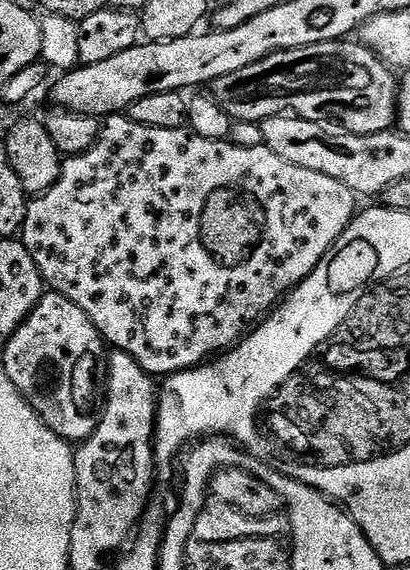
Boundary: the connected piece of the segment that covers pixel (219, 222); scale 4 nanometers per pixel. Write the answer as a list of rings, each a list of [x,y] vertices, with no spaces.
[[[126,114],[109,115],[102,120],[99,140],[85,153],[63,159],[63,171],[49,190],[32,198],[27,204],[21,241],[29,249],[29,257],[37,265],[44,284],[54,294],[69,297],[73,305],[85,309],[89,321],[100,336],[114,350],[133,357],[152,377],[175,375],[192,367],[206,364],[212,357],[226,353],[244,338],[286,296],[317,269],[317,265],[334,248],[335,242],[345,233],[357,214],[357,196],[341,181],[325,177],[325,173],[313,173],[313,169],[301,169],[281,161],[277,153],[265,146],[239,146],[222,139],[206,139],[190,129],[161,129],[144,123],[135,123]]]

